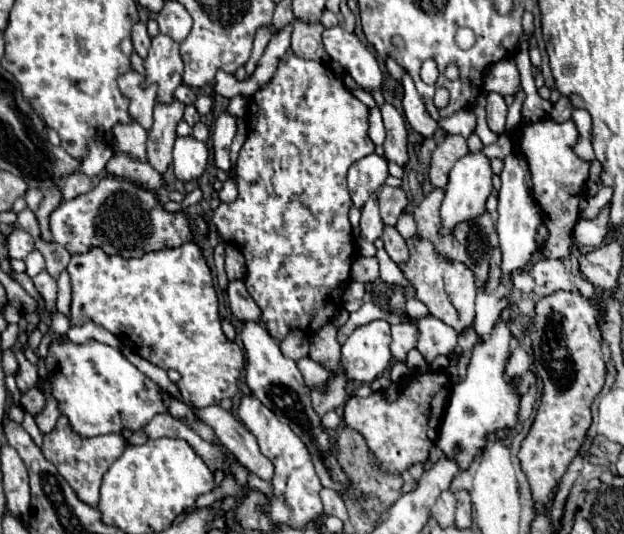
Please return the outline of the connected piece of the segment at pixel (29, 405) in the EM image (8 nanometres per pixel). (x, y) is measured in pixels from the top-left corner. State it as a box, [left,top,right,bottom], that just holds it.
[20,386,46,416]

